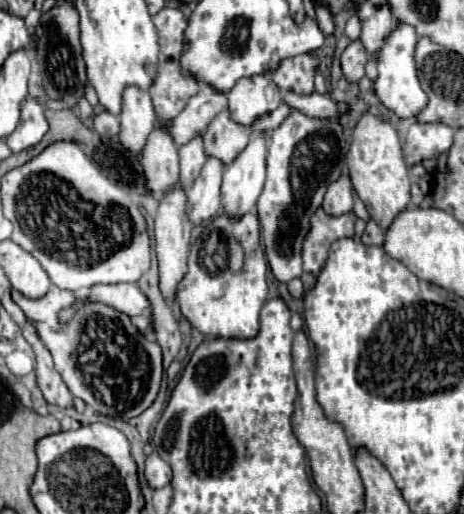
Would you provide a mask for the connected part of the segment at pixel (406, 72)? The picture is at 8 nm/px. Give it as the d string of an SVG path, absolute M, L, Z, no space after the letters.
M397 22L395 28L387 34L383 48L377 52L377 80L373 82L373 92L381 100L381 104L389 110L393 110L399 118L413 118L423 106L427 104L427 94L423 92L419 78L417 78L417 66L415 66L415 46L417 46L417 30L411 24Z

